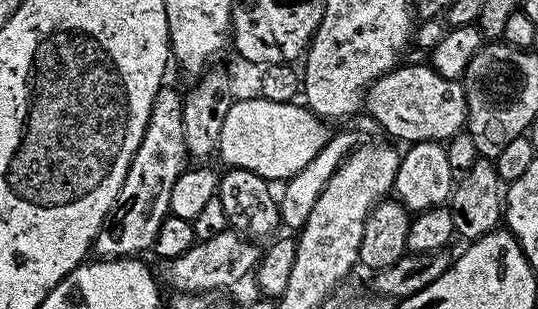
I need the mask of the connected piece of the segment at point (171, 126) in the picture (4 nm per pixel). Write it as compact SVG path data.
M161 87L156 92L154 103L150 107L150 119L146 123L146 131L142 135L142 143L138 143L138 151L134 151L130 167L126 171L126 179L118 191L118 199L112 204L108 218L102 223L102 227L96 232L94 253L100 259L115 259L117 257L135 258L153 248L156 244L158 227L162 227L165 217L169 216L168 204L170 203L171 188L180 173L183 173L190 161L190 154L184 142L184 124L182 123L182 111L184 102L181 94L175 93L169 87Z

